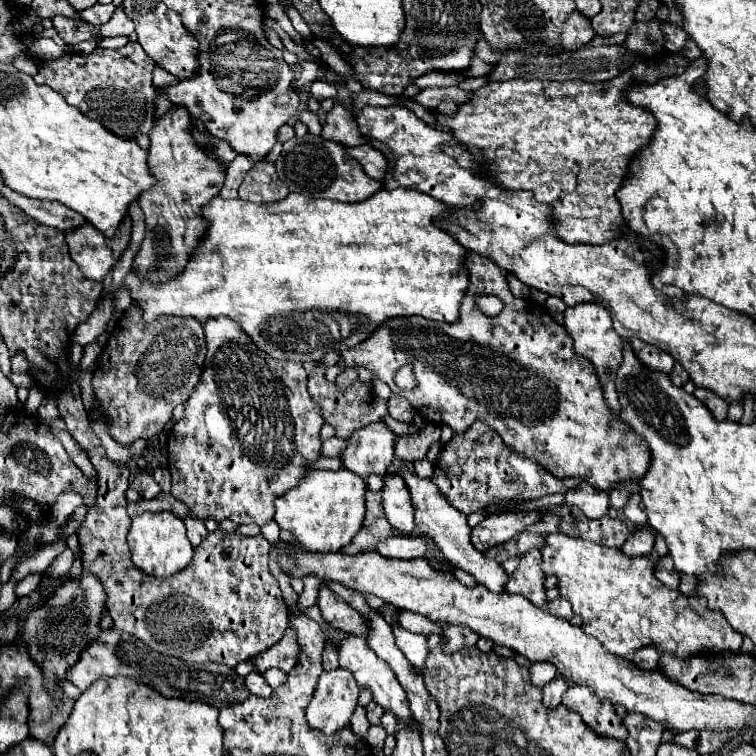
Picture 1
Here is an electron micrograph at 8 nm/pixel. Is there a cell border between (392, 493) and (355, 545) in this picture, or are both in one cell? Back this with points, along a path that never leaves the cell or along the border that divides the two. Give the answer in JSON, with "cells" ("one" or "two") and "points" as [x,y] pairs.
{"cells":"two","points":[[381,492],[386,518],[388,519],[388,522],[392,525],[392,528],[395,529],[396,533]]}

